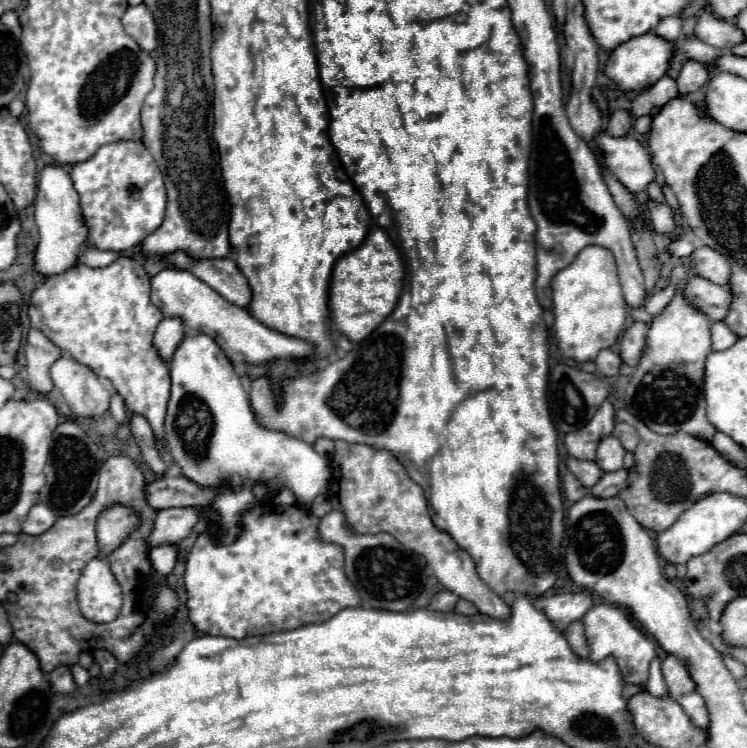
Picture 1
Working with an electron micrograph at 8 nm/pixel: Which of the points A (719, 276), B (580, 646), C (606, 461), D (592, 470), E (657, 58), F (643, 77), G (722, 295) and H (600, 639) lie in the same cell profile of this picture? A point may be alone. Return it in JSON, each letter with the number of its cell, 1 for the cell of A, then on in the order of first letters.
{"A":1,"B":2,"C":3,"D":4,"E":5,"F":5,"G":6,"H":7}

